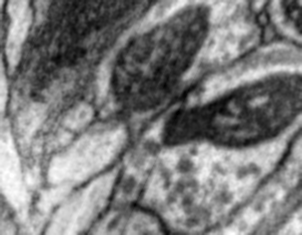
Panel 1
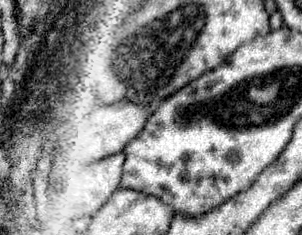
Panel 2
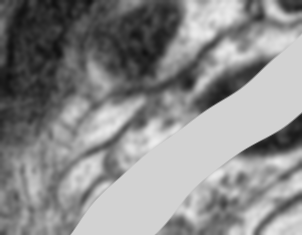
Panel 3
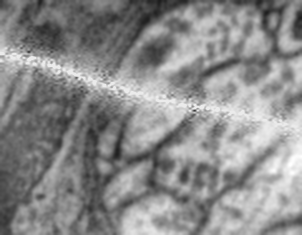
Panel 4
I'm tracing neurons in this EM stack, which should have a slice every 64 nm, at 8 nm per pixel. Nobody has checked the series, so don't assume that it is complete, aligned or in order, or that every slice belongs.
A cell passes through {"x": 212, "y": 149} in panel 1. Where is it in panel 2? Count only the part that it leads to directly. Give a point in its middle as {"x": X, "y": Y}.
{"x": 207, "y": 143}

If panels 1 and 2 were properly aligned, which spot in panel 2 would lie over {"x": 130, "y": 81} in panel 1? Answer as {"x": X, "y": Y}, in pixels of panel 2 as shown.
{"x": 131, "y": 69}

